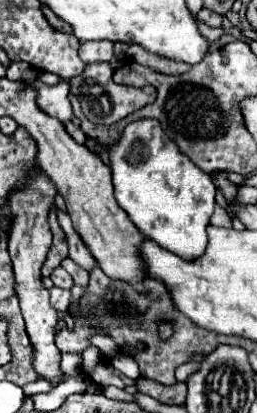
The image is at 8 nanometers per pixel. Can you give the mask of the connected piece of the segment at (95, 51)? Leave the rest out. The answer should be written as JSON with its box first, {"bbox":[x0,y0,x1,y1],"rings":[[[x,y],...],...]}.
{"bbox":[79,41,113,65],"rings":[[[87,41],[79,49],[79,57],[85,65],[109,61],[113,57],[113,43],[111,41]]]}

